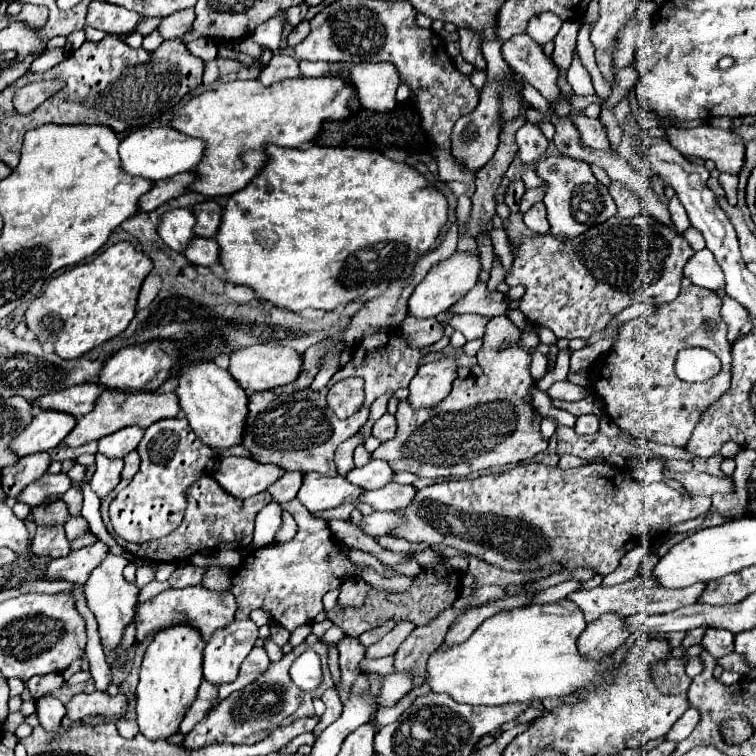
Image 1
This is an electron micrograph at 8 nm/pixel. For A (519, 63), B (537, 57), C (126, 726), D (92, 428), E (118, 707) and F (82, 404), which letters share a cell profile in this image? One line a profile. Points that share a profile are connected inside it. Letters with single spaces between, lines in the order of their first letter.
A B
C
D
E
F

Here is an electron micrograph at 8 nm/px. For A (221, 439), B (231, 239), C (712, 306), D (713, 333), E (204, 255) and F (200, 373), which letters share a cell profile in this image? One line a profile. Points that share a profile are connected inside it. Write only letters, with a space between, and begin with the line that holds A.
A F
B
C D
E

